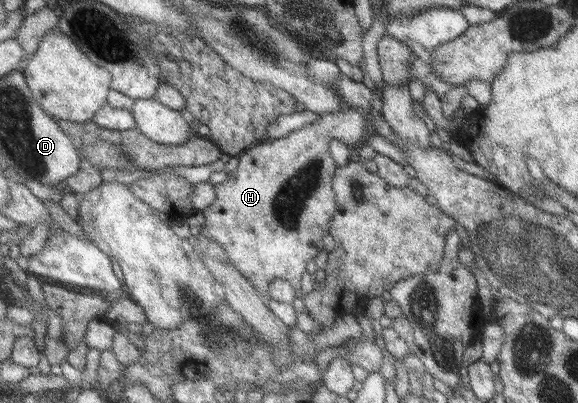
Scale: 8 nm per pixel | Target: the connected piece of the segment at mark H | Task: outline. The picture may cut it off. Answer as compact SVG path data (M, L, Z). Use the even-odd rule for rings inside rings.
M343 108L342 111L337 113L321 113L317 115L317 123L309 123L301 129L297 129L296 132L289 134L287 137L278 140L269 140L256 144L251 148L244 151L243 154L238 157L238 167L228 174L226 180L215 185L216 198L214 202L202 212L198 213L201 219L201 226L198 227L200 233L208 238L217 242L225 251L225 255L229 258L229 262L251 283L255 286L259 293L271 298L269 295L269 285L276 279L283 279L290 285L295 287L295 290L301 290L301 279L303 279L303 273L307 272L307 263L315 259L315 257L321 257L321 253L325 253L325 237L329 237L329 220L335 212L334 193L331 187L331 180L337 165L333 161L333 157L329 155L329 141L331 139L337 139L346 146L360 144L367 135L370 133L369 120L365 118L363 111L355 108Z

